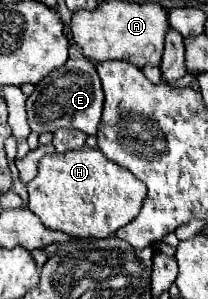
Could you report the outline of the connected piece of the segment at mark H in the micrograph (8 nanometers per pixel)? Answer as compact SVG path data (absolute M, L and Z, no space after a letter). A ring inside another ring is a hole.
M84 146L40 160L36 178L28 184L28 210L50 230L74 238L106 238L132 222L146 198L146 186L126 168L110 162L98 148Z

